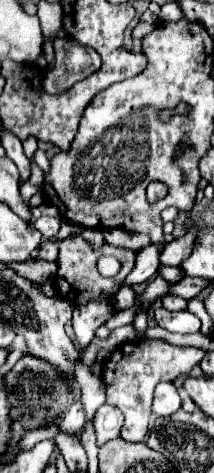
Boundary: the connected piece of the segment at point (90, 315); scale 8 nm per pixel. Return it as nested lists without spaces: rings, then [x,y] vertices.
[[[100,296],[98,300],[92,300],[86,306],[76,306],[74,308],[72,324],[74,324],[76,340],[78,340],[78,346],[80,346],[82,352],[86,350],[86,346],[94,338],[94,330],[98,326],[102,326],[112,316],[112,312],[114,310],[108,302],[108,296]]]

